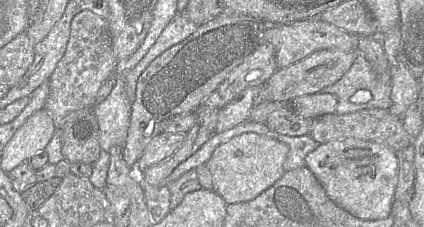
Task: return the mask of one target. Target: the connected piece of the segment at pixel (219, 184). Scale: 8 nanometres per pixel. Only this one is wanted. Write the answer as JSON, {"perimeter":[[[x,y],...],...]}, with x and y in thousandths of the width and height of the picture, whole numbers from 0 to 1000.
{"perimeter":[[[575,586],[517,639],[486,714],[505,841],[533,899],[601,877],[639,824],[672,762],[670,714],[682,648],[667,626],[604,586]]]}

